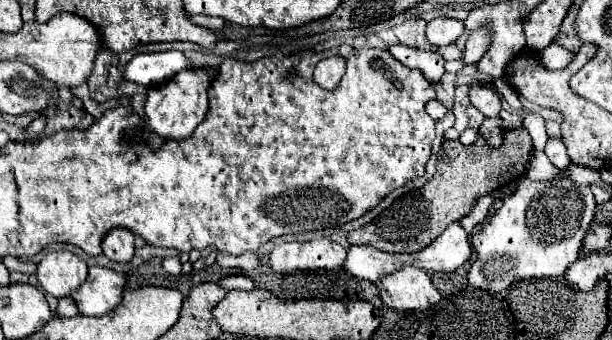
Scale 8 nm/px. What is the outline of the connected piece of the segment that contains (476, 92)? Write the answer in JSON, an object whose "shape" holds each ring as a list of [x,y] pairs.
{"shape":[[[473,84],[469,90],[469,100],[477,110],[481,110],[489,118],[497,118],[501,112],[501,96],[493,86]]]}

